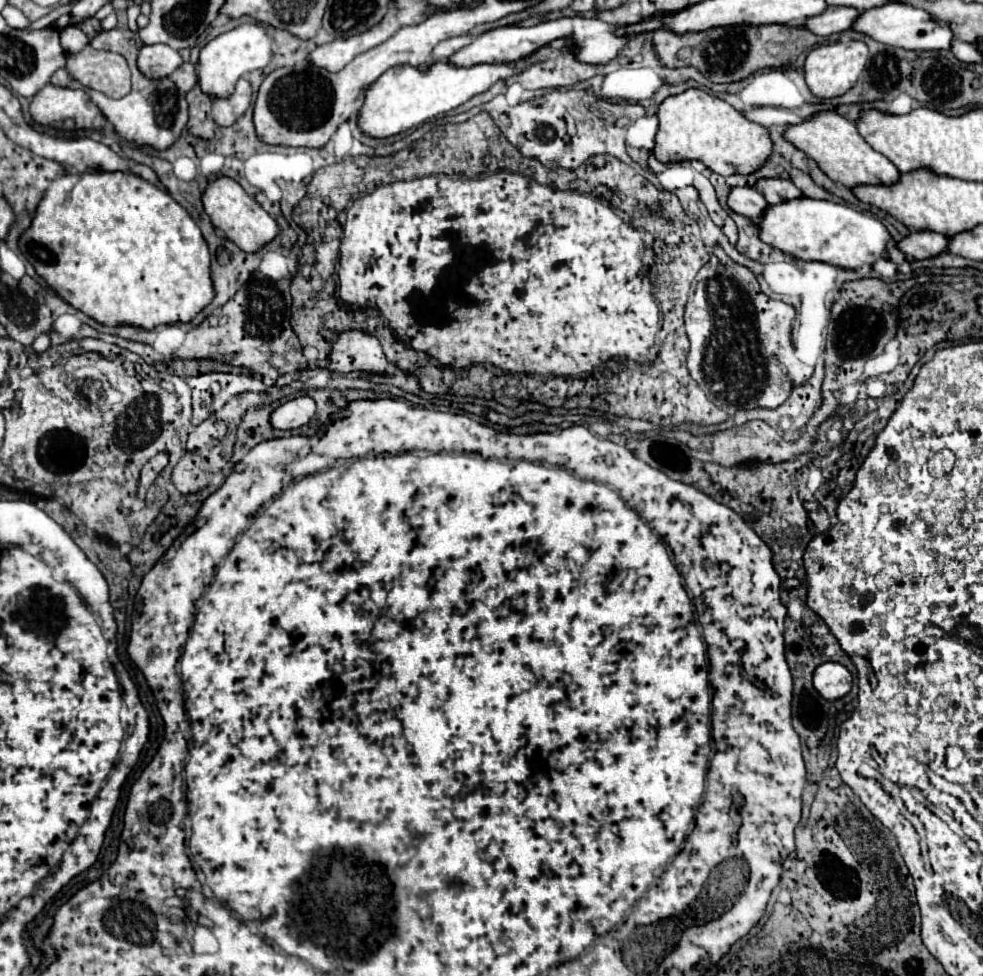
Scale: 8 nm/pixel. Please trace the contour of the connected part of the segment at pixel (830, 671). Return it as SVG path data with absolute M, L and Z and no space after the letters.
M824 662L814 670L814 688L826 700L842 698L852 688L852 674L838 662Z

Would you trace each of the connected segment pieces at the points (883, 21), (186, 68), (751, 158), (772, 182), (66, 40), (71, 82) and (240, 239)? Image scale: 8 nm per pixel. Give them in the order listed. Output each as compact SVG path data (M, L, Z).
M890 2L884 6L876 6L872 10L866 10L860 16L860 22L856 22L856 26L852 28L872 36L876 42L900 46L906 50L950 50L954 40L954 32L950 24L934 18L930 12L922 8L914 8L910 4L900 4L900 2Z
M184 62L180 68L176 68L170 78L172 78L172 80L176 82L176 86L178 86L180 90L184 90L184 92L188 92L188 90L198 82L198 76L196 76L196 72L194 72L194 64L190 64L190 62Z
M690 88L682 94L668 96L658 106L658 132L654 138L652 154L660 162L678 162L678 160L700 160L712 172L730 176L730 174L752 174L756 172L768 154L772 152L772 142L768 130L756 122L746 120L738 110L734 110L724 100Z
M760 178L752 188L756 188L768 200L768 204L802 196L800 190L792 184L792 180L784 180L784 178Z
M68 26L60 30L60 42L62 42L62 48L68 54L72 54L72 52L80 52L88 44L88 36L80 28Z
M66 68L56 70L56 72L54 72L54 76L50 78L50 82L52 82L52 84L56 84L56 86L64 86L64 88L76 88L76 84L80 84L78 80L74 80L74 78L70 76L70 72L68 72Z
M220 176L208 182L206 190L202 192L202 206L204 206L204 212L210 216L212 224L218 230L222 230L224 236L244 252L260 250L266 242L270 242L278 234L278 226L270 218L270 214L264 212L262 206L252 196L248 196L236 180L228 176Z

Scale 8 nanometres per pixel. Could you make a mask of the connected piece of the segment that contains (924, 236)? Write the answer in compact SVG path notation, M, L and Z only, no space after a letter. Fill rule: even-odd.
M912 230L898 242L898 248L906 254L908 260L922 260L944 252L946 242L948 236L944 234L930 232L930 230Z

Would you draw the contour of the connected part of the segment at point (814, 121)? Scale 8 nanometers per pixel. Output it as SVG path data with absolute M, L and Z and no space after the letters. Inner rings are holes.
M820 110L804 122L786 128L784 138L798 150L802 150L810 160L814 160L830 180L840 180L846 188L858 184L892 184L900 176L900 170L892 166L888 158L884 158L864 142L864 138L856 130L856 124L842 118L834 110Z

